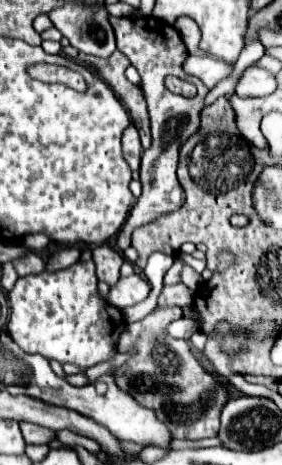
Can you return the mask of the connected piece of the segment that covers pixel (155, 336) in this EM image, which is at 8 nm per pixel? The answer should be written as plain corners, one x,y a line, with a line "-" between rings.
177,306
157,308
147,318
127,324
119,338
121,350
135,350
131,360
125,362
115,374
115,382
121,390
131,392
131,396
145,408
157,412
157,416
167,422
171,438
181,440
203,440
217,436
221,426
219,412
227,404
229,394
215,388
215,378
203,370
197,358
191,354
191,346
185,340
173,340
165,336
165,326
171,320
183,316

